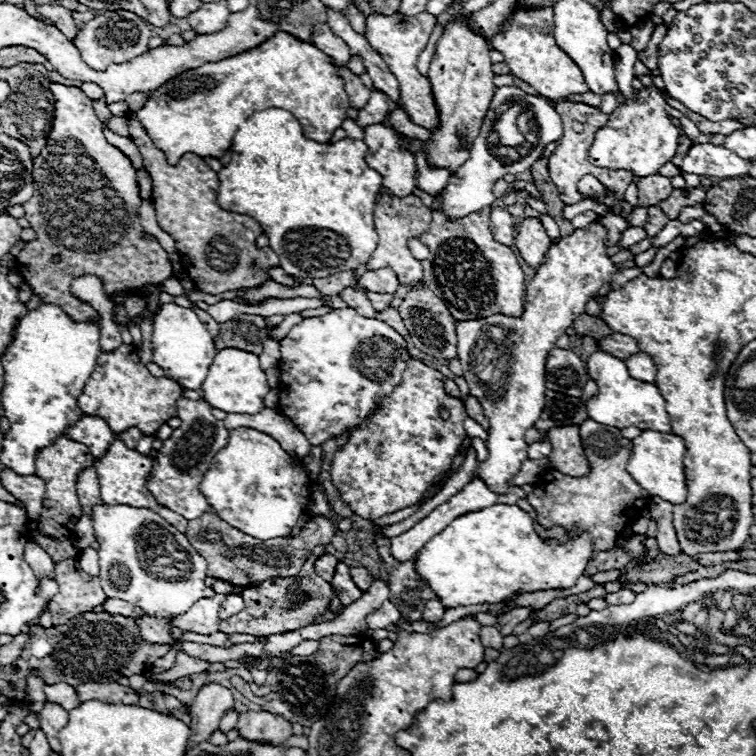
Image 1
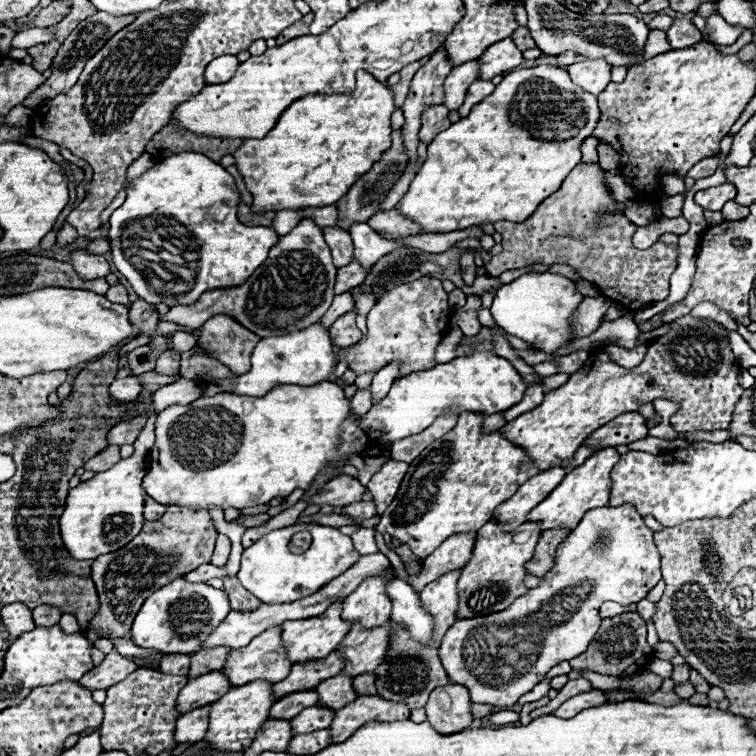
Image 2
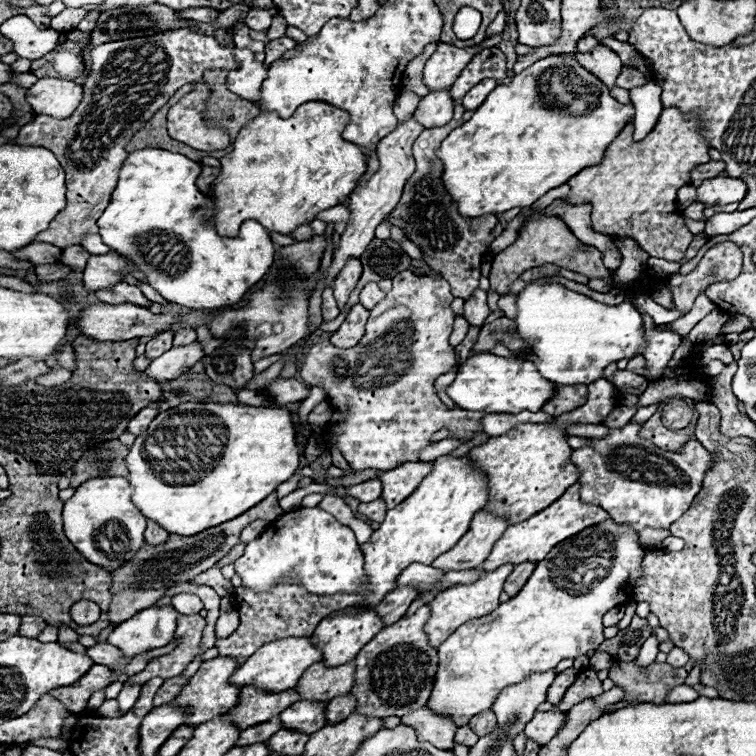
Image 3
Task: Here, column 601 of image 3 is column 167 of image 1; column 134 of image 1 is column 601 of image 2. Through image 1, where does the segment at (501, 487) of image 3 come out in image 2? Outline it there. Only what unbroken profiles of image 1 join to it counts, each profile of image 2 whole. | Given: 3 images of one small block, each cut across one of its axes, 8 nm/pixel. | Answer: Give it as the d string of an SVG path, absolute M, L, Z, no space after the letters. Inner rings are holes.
M686 314L672 322L672 330L666 336L660 336L650 344L642 364L632 370L614 364L602 350L596 350L564 386L546 392L544 402L538 408L504 424L500 434L510 442L516 442L516 446L532 458L534 466L548 470L552 466L572 468L570 460L574 458L574 452L594 430L620 414L636 412L640 404L656 398L668 398L682 404L670 418L670 424L678 434L728 430L734 404L740 400L744 388L736 382L740 364L734 358L730 344L716 344L728 342L726 332L728 330L710 320Z

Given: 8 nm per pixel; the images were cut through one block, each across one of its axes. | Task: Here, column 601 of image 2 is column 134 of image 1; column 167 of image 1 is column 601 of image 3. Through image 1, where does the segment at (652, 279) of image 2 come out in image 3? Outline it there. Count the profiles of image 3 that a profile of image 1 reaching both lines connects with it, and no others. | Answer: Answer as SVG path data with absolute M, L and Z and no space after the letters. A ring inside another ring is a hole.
M530 208L526 212L526 220L518 232L518 240L508 246L506 250L502 250L500 254L496 254L494 262L492 262L492 270L490 270L490 286L498 292L504 294L510 284L528 268L536 268L542 264L556 264L562 266L566 270L584 274L588 278L614 278L614 270L608 270L602 264L602 252L594 246L586 246L582 244L564 224L564 220L556 218L556 216L548 216L544 210L534 210Z

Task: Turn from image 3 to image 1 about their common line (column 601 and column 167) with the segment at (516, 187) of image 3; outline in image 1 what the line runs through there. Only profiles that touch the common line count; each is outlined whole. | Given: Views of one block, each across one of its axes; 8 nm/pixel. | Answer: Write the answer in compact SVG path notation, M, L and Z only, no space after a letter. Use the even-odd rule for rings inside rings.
M276 32L272 38L252 50L224 58L220 62L204 62L198 68L190 68L170 78L164 86L150 92L148 102L136 112L136 118L140 124L144 124L144 130L150 134L152 142L156 142L156 146L164 152L166 160L170 164L178 164L180 156L184 156L186 152L194 152L202 158L222 158L224 152L230 150L238 120L252 114L252 110L262 108L284 108L298 118L304 136L316 142L330 142L334 130L340 128L346 118L350 100L344 92L342 78L336 76L334 66L330 64L330 56L326 56L312 44L296 40L288 32Z

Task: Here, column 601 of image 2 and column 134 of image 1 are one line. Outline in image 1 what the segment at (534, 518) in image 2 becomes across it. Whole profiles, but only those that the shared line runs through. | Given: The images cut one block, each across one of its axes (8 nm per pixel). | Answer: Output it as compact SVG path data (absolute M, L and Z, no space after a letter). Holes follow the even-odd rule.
M114 440L108 454L102 458L102 460L96 460L94 462L94 470L98 474L98 480L100 480L100 496L106 504L112 504L112 506L118 506L118 504L126 504L126 506L134 506L134 508L148 508L148 510L154 510L156 514L160 514L168 524L176 526L180 532L186 532L188 528L188 520L182 518L180 514L160 506L150 494L148 494L148 488L144 486L144 482L148 480L148 474L152 470L152 462L148 456L142 456L140 452L136 450L130 450L124 446L122 440Z

